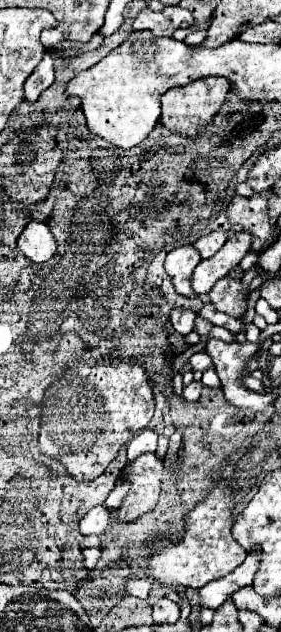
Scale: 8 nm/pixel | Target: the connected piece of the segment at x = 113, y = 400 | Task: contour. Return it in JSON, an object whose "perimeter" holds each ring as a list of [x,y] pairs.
{"perimeter":[[[103,357],[103,363],[95,367],[71,359],[67,373],[61,375],[59,383],[53,383],[45,399],[39,431],[41,453],[59,459],[77,481],[91,481],[105,471],[129,439],[147,427],[153,417],[153,405],[151,383],[143,367],[127,365],[119,359],[109,361],[109,357]]]}

